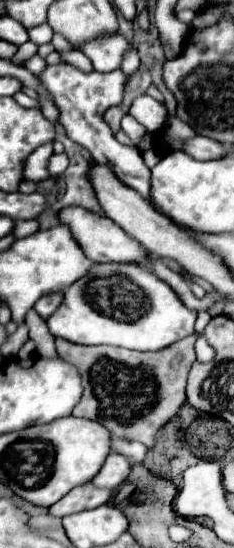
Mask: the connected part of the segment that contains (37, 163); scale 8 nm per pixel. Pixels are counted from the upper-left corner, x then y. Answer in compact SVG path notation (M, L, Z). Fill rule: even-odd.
M52 142L42 144L40 148L36 148L36 150L28 156L28 160L26 160L24 178L26 178L26 180L32 180L32 182L42 182L42 180L54 178L54 176L48 172L48 162L50 162L50 156L52 156L52 154L54 154Z

